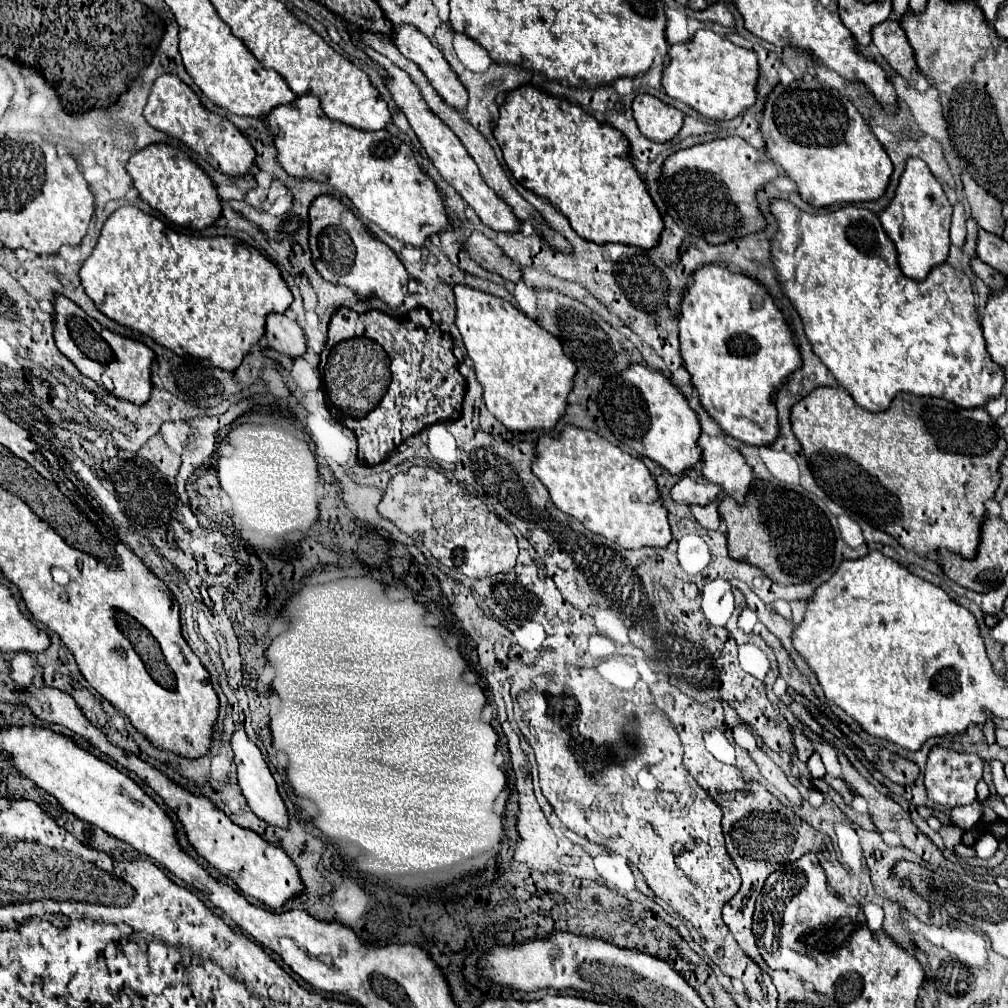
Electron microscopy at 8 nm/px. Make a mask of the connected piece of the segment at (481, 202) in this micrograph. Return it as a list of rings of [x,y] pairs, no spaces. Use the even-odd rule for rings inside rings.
[[[353,40],[353,44],[355,44],[359,50],[363,50],[365,54],[369,54],[373,60],[377,60],[377,62],[387,70],[387,74],[389,74],[389,80],[385,80],[387,90],[391,92],[393,100],[397,102],[397,106],[399,106],[399,108],[403,110],[403,114],[407,116],[411,128],[415,130],[417,138],[421,140],[421,144],[423,144],[425,152],[429,154],[431,162],[435,164],[435,168],[439,170],[439,174],[441,174],[441,176],[463,196],[463,200],[475,210],[475,214],[481,218],[481,222],[483,222],[485,226],[493,228],[493,230],[499,230],[499,232],[519,232],[521,226],[523,226],[523,222],[517,220],[515,214],[513,214],[513,210],[511,210],[509,206],[505,206],[505,202],[485,184],[483,176],[479,174],[477,164],[473,162],[473,158],[469,156],[469,152],[465,150],[465,146],[461,144],[461,140],[453,134],[453,130],[451,130],[445,122],[439,120],[439,116],[435,116],[435,114],[427,108],[423,96],[419,94],[419,90],[415,88],[415,84],[409,80],[409,76],[405,76],[405,72],[403,72],[401,68],[397,68],[393,62],[389,62],[385,56],[373,52],[373,48],[367,48],[367,46],[361,44],[359,40]]]

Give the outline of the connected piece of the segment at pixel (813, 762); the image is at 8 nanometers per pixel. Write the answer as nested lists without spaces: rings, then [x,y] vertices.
[[[815,752],[811,758],[809,758],[807,766],[809,766],[809,770],[811,770],[811,774],[813,774],[815,778],[823,778],[823,776],[825,776],[825,766],[823,766],[821,756],[819,756],[817,752]]]

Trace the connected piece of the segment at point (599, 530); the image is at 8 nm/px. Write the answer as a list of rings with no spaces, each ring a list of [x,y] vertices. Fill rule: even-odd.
[[[567,426],[559,438],[541,436],[533,474],[547,486],[559,510],[621,548],[663,548],[671,542],[667,508],[661,504],[657,482],[647,466],[593,430]]]

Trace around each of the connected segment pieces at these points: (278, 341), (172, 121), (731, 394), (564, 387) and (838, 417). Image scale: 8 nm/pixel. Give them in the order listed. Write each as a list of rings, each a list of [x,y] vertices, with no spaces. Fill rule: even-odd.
[[[269,314],[265,336],[267,336],[269,348],[279,350],[283,354],[289,354],[291,358],[303,356],[307,350],[305,332],[287,314]]]
[[[161,74],[153,82],[149,102],[145,106],[143,116],[153,128],[181,140],[219,172],[231,174],[231,176],[251,172],[251,166],[255,162],[255,150],[249,144],[249,140],[245,138],[245,134],[237,126],[233,126],[227,118],[205,110],[203,104],[199,102],[197,94],[179,76]]]
[[[705,264],[693,274],[693,284],[687,286],[681,302],[679,342],[681,358],[699,392],[701,404],[709,416],[719,422],[721,430],[751,446],[773,444],[779,432],[773,396],[781,388],[783,380],[801,368],[801,352],[793,340],[787,320],[767,290],[741,272],[731,272],[719,264]]]
[[[455,286],[457,328],[485,388],[487,410],[509,430],[553,430],[565,416],[567,396],[573,388],[575,364],[565,356],[561,342],[527,318],[511,302],[497,296]]]
[[[823,386],[813,390],[809,396],[805,396],[801,402],[797,402],[791,410],[791,426],[793,432],[797,436],[797,440],[803,446],[803,454],[809,462],[809,468],[817,480],[817,484],[821,486],[821,490],[841,508],[847,510],[849,516],[859,516],[861,520],[865,520],[867,524],[871,524],[877,530],[883,530],[887,534],[891,534],[905,550],[913,550],[915,554],[919,554],[921,558],[925,558],[931,552],[937,552],[941,548],[955,552],[963,558],[973,560],[977,546],[979,546],[979,532],[981,532],[981,524],[985,518],[985,502],[991,500],[995,496],[995,490],[999,488],[1001,482],[1001,474],[999,474],[999,466],[1001,460],[1005,456],[1007,450],[1007,442],[1003,436],[1003,430],[997,428],[995,420],[987,414],[985,408],[957,408],[955,404],[949,404],[947,400],[941,398],[929,398],[929,396],[911,396],[911,394],[899,394],[893,404],[889,406],[889,410],[885,412],[867,412],[865,408],[861,408],[851,394],[841,388],[841,386]]]

